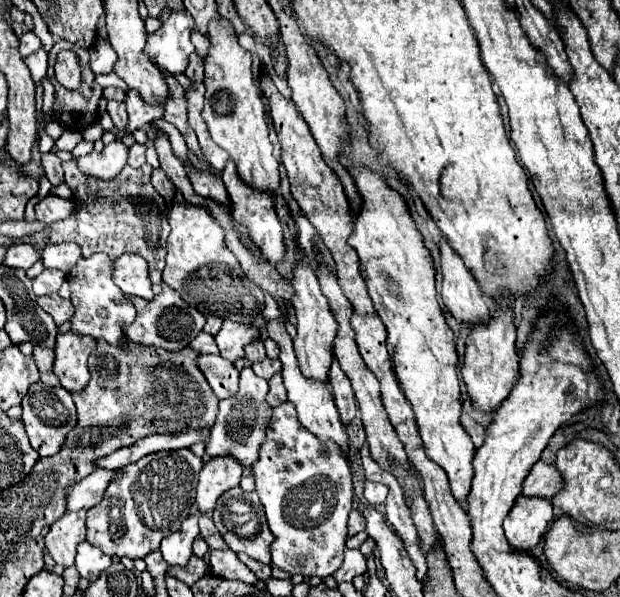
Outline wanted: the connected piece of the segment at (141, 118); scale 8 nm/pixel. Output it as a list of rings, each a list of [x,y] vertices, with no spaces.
[[[136,90],[128,92],[128,130],[126,132],[118,132],[116,138],[120,140],[124,134],[132,134],[136,128],[142,128],[146,124],[150,124],[156,118],[164,116],[164,106],[150,106],[146,102],[142,102],[140,94]]]

